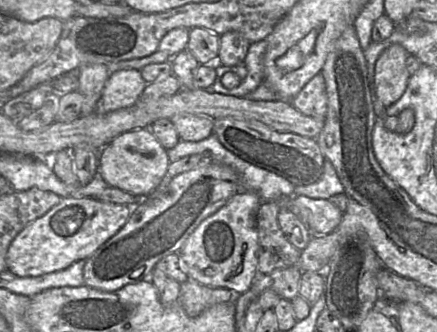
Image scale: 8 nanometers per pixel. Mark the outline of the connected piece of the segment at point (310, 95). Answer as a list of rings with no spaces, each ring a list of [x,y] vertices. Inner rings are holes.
[[[321,73],[313,77],[291,100],[302,114],[325,121],[327,115],[327,93],[325,79]]]

